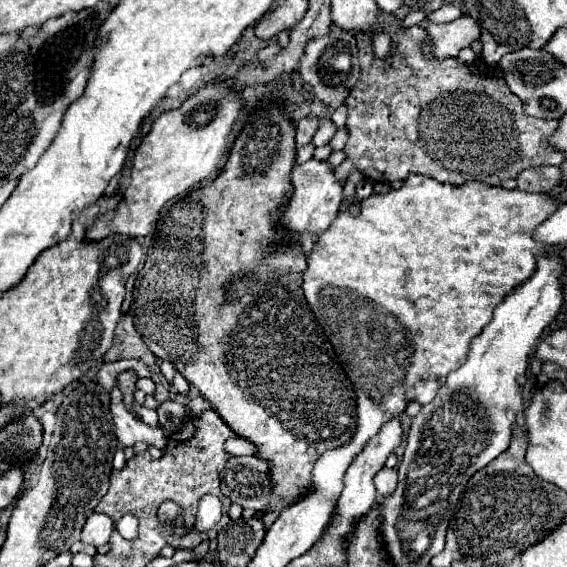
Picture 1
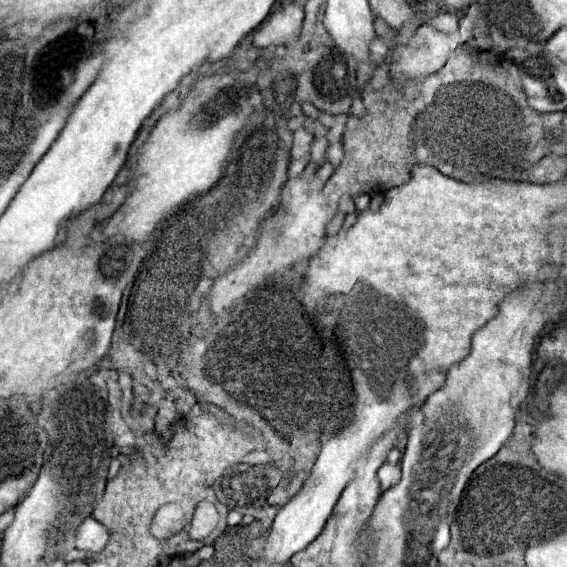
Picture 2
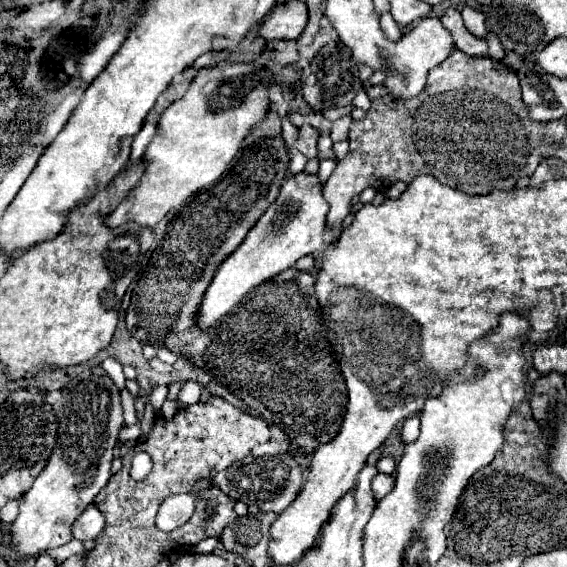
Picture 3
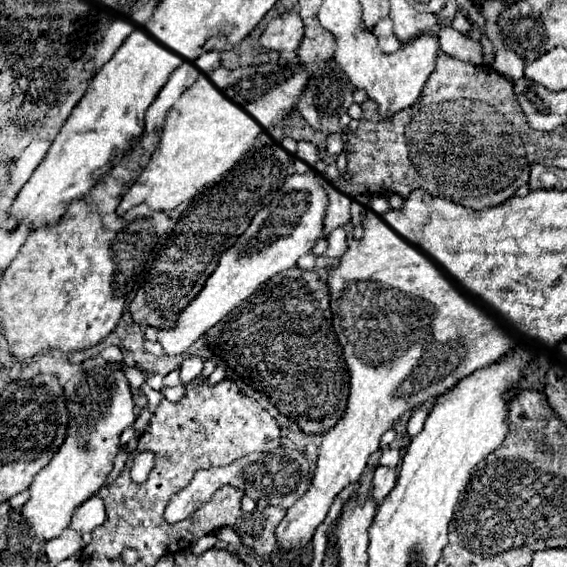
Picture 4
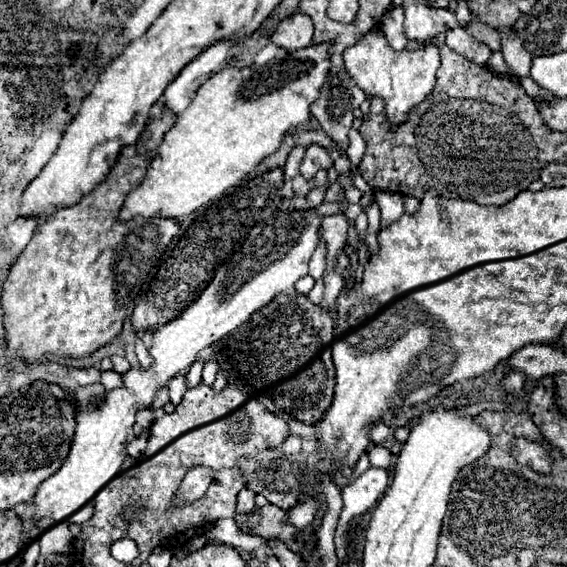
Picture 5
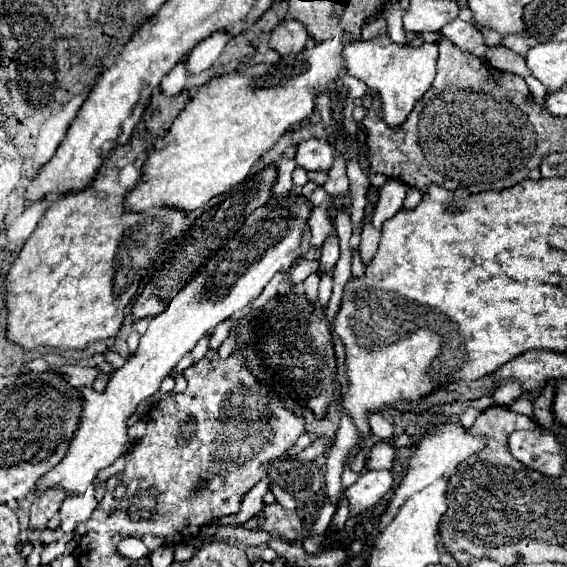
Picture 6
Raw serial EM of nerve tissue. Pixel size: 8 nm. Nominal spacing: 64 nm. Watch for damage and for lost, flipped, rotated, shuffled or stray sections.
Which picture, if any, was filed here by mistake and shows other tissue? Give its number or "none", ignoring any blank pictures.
none

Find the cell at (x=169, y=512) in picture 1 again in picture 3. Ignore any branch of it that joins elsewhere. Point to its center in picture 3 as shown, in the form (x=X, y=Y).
(x=177, y=509)

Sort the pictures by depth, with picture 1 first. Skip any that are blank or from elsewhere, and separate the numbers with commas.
1, 2, 3, 4, 5, 6

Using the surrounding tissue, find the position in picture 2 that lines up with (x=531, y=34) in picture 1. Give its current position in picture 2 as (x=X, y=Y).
(x=535, y=26)

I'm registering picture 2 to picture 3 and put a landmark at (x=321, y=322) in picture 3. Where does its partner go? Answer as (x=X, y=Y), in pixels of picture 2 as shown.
(x=317, y=330)

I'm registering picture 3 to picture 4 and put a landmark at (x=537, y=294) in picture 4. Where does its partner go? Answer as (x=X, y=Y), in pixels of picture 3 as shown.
(x=549, y=276)

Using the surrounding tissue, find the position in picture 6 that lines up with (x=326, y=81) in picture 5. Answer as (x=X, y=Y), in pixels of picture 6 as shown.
(x=327, y=71)

